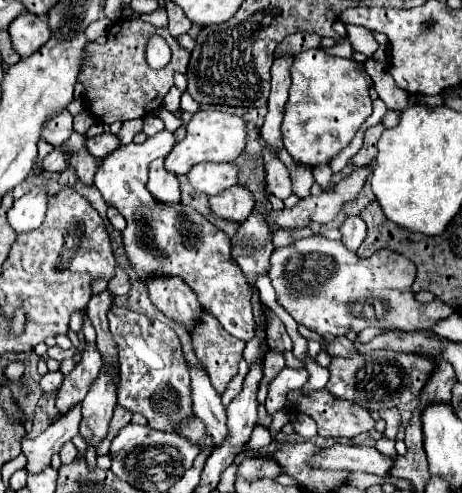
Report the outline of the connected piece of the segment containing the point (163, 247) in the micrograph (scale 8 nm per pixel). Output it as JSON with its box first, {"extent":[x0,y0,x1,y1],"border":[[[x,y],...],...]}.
{"extent":[94,131,256,341],"border":[[[160,131],[148,137],[142,145],[130,143],[112,151],[94,177],[94,185],[104,201],[116,207],[126,219],[122,245],[128,263],[144,283],[150,277],[180,277],[198,297],[202,307],[212,313],[218,323],[234,337],[250,341],[256,321],[252,315],[252,289],[248,287],[240,267],[230,255],[230,239],[222,229],[216,229],[196,209],[178,203],[162,203],[146,189],[148,163],[156,157],[166,157],[176,145],[172,131]]]}

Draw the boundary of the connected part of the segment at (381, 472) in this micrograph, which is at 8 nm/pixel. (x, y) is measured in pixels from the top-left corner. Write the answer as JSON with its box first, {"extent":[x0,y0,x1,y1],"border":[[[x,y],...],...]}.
{"extent":[312,445,396,477],"border":[[[332,445],[322,453],[318,453],[316,457],[312,457],[312,463],[324,469],[350,469],[350,471],[374,473],[378,477],[390,477],[394,459],[396,457],[386,457],[376,447],[370,445],[360,445],[360,447]]]}

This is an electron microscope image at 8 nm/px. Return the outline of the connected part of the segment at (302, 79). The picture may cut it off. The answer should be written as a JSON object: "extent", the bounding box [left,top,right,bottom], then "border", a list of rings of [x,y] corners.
{"extent":[282,49,372,167],"border":[[[322,49],[298,53],[292,61],[290,77],[290,97],[282,123],[284,147],[294,161],[308,167],[328,163],[352,141],[358,127],[372,115],[372,99],[368,93],[372,79],[364,71],[364,65],[328,55]]]}

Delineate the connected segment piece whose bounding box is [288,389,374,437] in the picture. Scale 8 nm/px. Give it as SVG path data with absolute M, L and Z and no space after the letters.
M326 389L306 397L300 391L290 391L288 399L292 399L290 409L310 415L318 423L322 437L356 437L374 427L374 419L364 407L336 399Z

